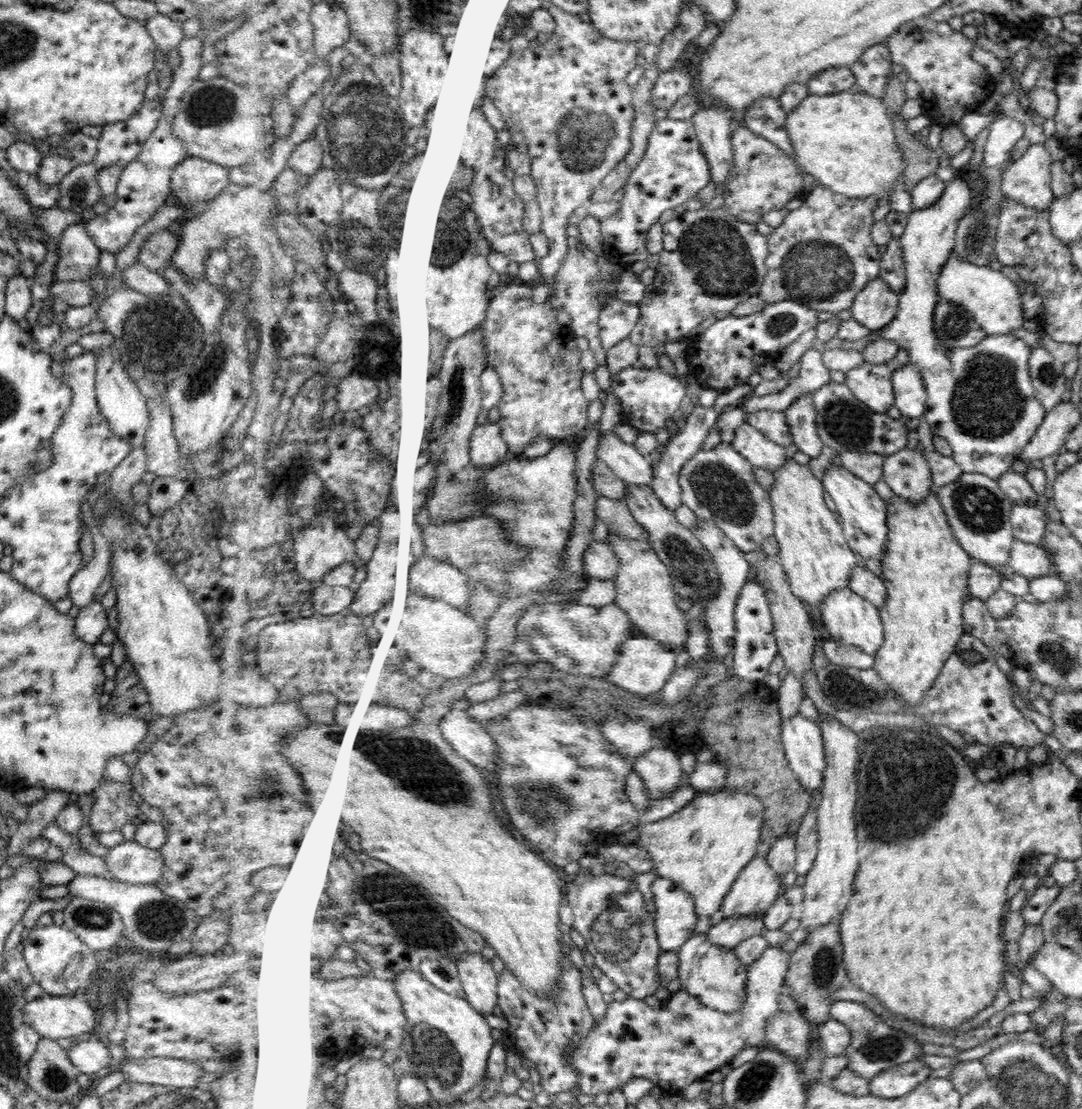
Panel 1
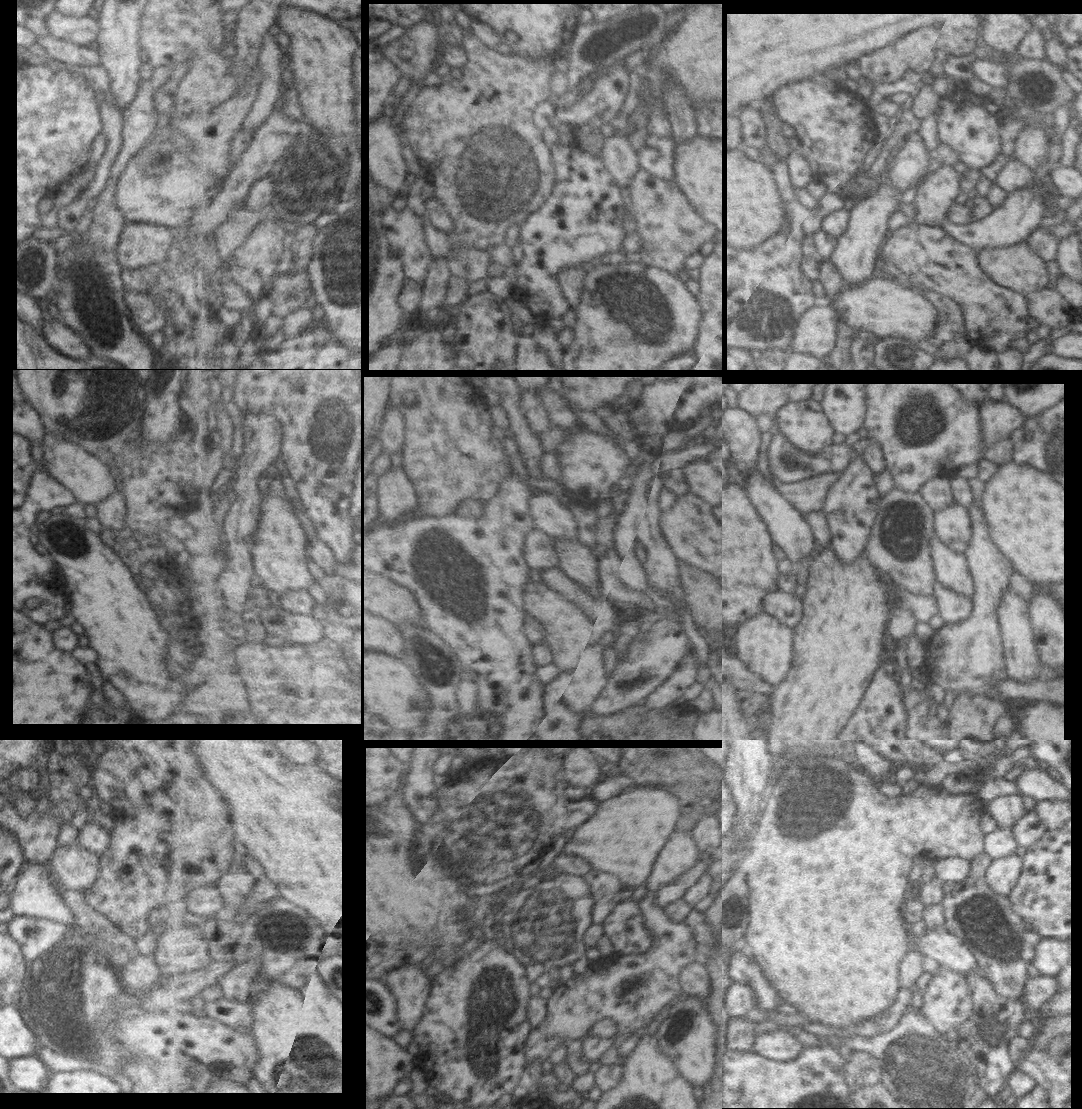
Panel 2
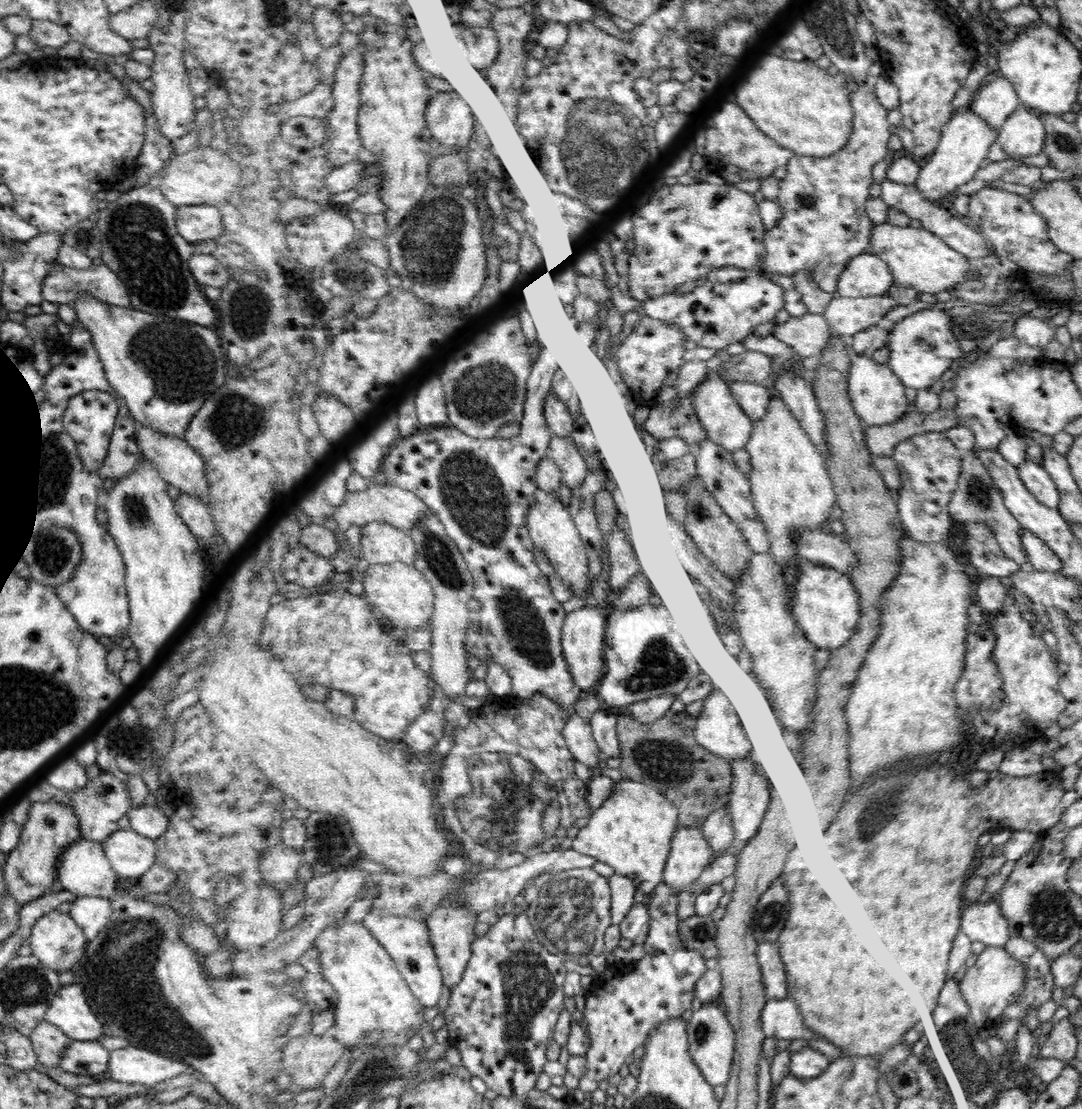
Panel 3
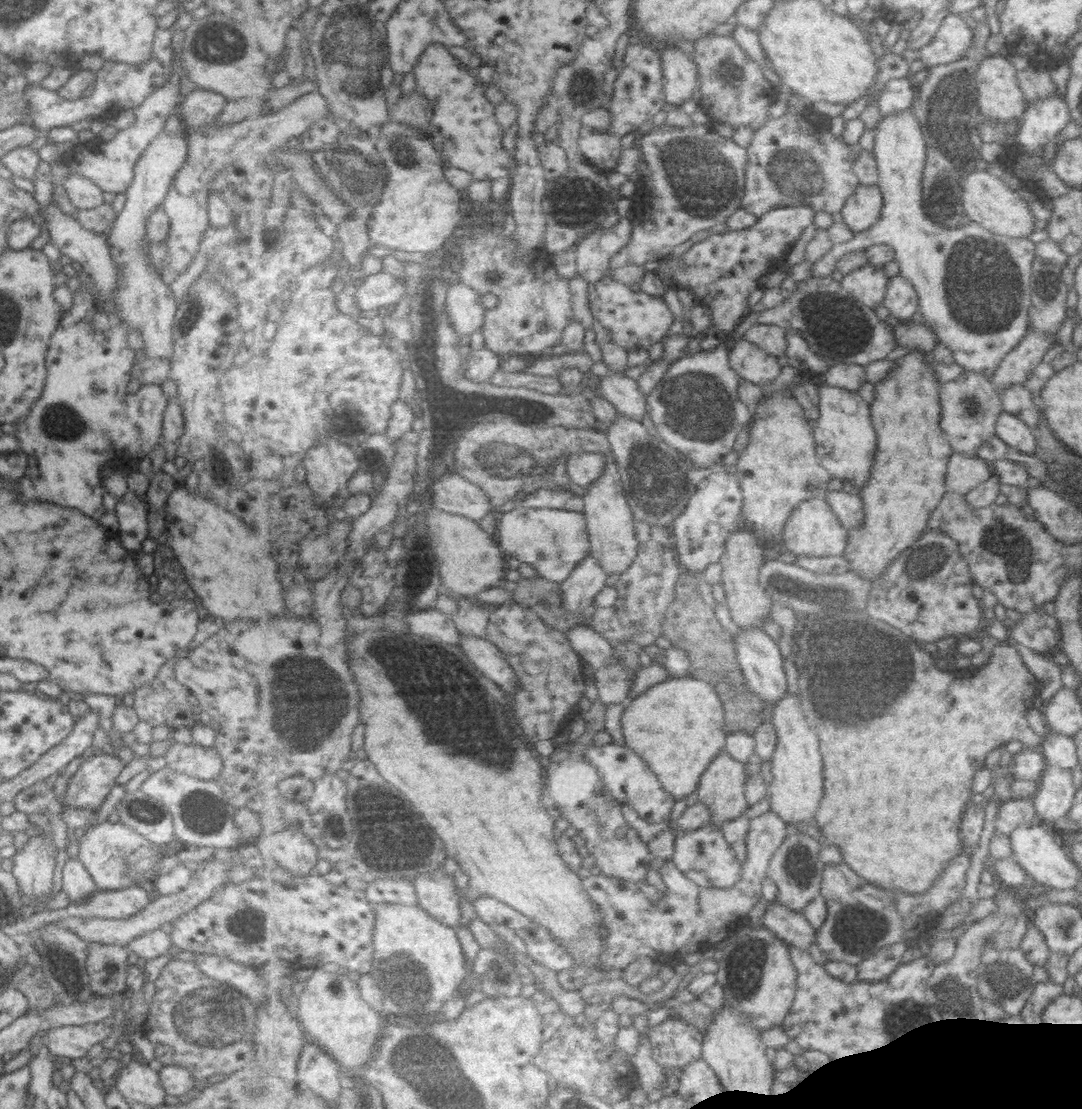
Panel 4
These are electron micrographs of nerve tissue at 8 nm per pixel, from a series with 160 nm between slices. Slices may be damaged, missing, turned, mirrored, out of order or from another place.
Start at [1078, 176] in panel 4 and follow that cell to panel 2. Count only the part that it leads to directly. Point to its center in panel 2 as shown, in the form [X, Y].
[1015, 267]

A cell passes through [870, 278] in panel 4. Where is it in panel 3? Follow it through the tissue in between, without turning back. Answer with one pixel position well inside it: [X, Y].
[877, 389]

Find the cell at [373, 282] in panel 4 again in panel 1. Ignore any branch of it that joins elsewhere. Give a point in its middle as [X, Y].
[358, 391]

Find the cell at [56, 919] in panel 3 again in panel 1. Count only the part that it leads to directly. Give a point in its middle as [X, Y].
[56, 960]

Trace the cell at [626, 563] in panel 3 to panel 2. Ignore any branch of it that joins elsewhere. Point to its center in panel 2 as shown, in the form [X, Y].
[628, 569]

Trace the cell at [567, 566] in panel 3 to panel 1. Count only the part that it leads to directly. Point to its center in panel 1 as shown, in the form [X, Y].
[649, 594]

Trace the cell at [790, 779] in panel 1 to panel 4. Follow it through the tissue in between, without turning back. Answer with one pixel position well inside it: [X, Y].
[692, 626]

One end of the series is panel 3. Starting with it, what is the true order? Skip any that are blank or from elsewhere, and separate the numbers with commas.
3, 2, 1, 4

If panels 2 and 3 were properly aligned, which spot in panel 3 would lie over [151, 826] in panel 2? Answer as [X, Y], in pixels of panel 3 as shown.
[215, 809]

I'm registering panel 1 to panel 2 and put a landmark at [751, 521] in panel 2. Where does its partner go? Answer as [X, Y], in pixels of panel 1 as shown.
[810, 482]

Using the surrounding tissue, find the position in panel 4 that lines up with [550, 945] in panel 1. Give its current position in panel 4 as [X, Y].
[526, 837]

